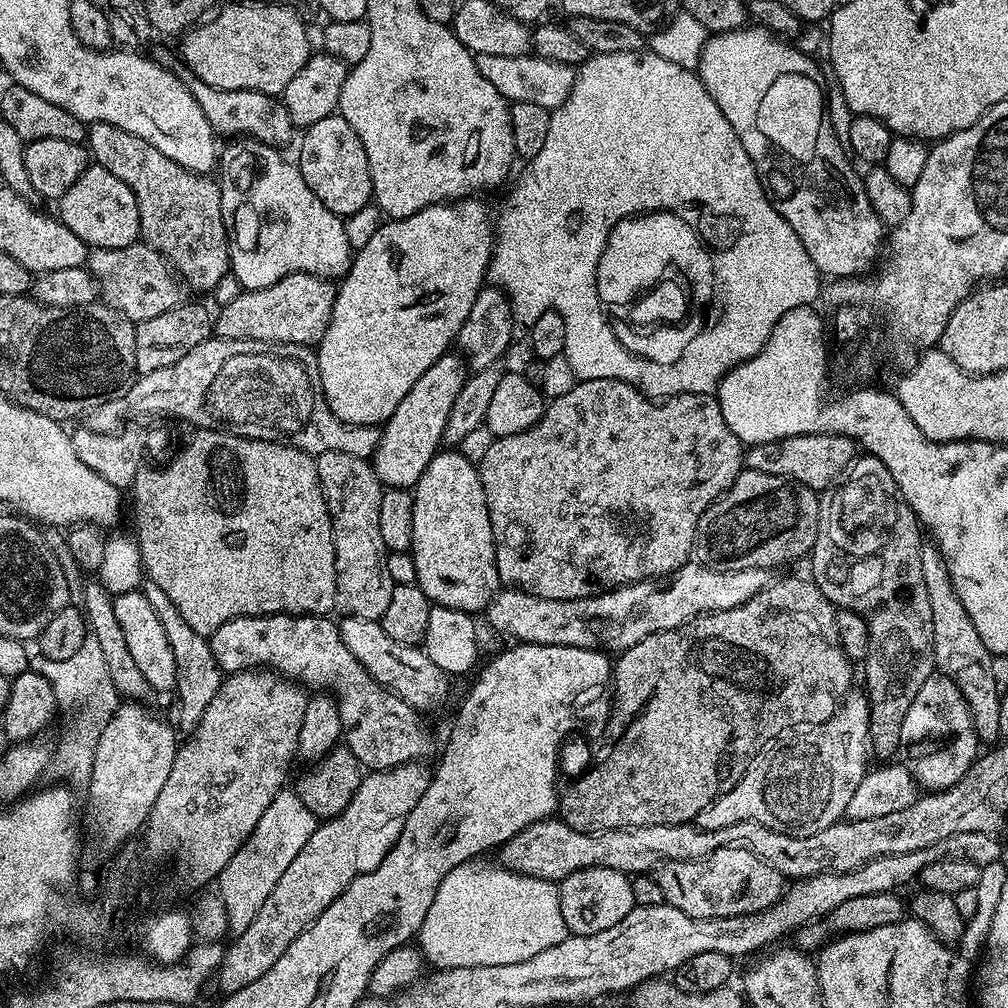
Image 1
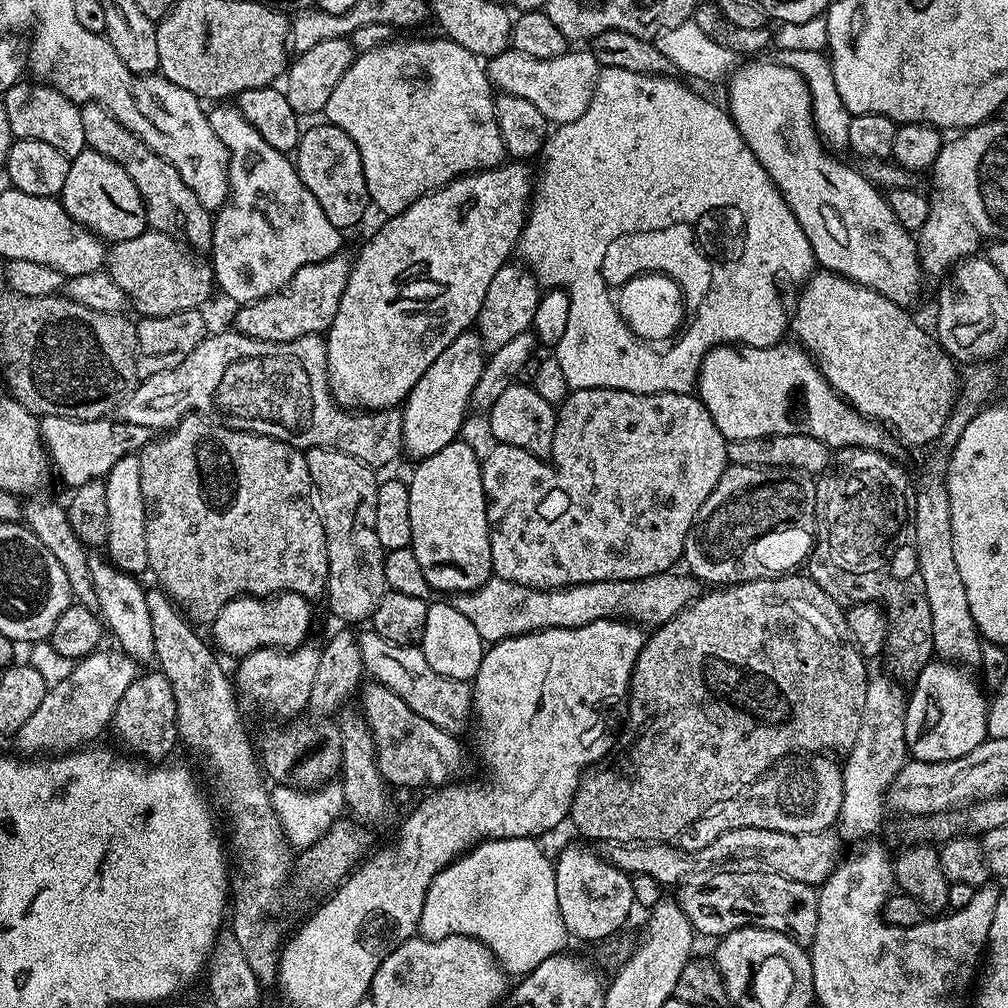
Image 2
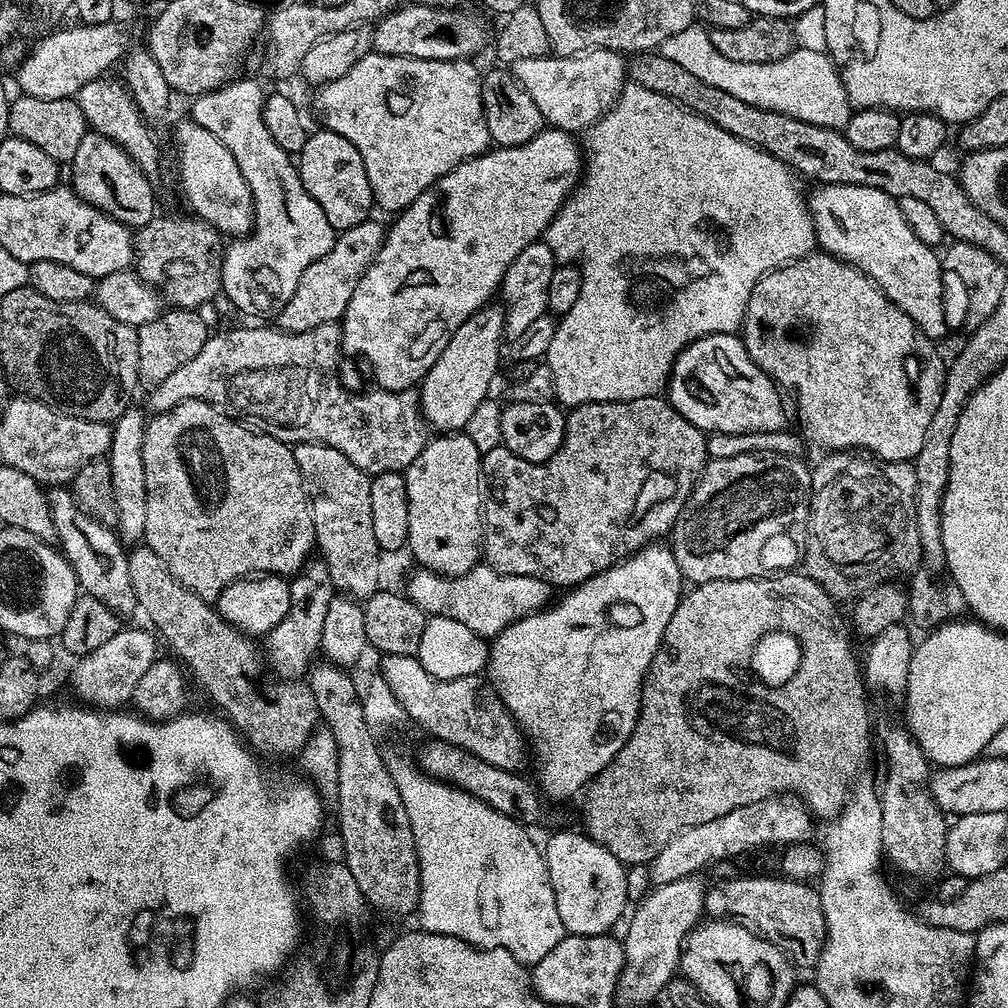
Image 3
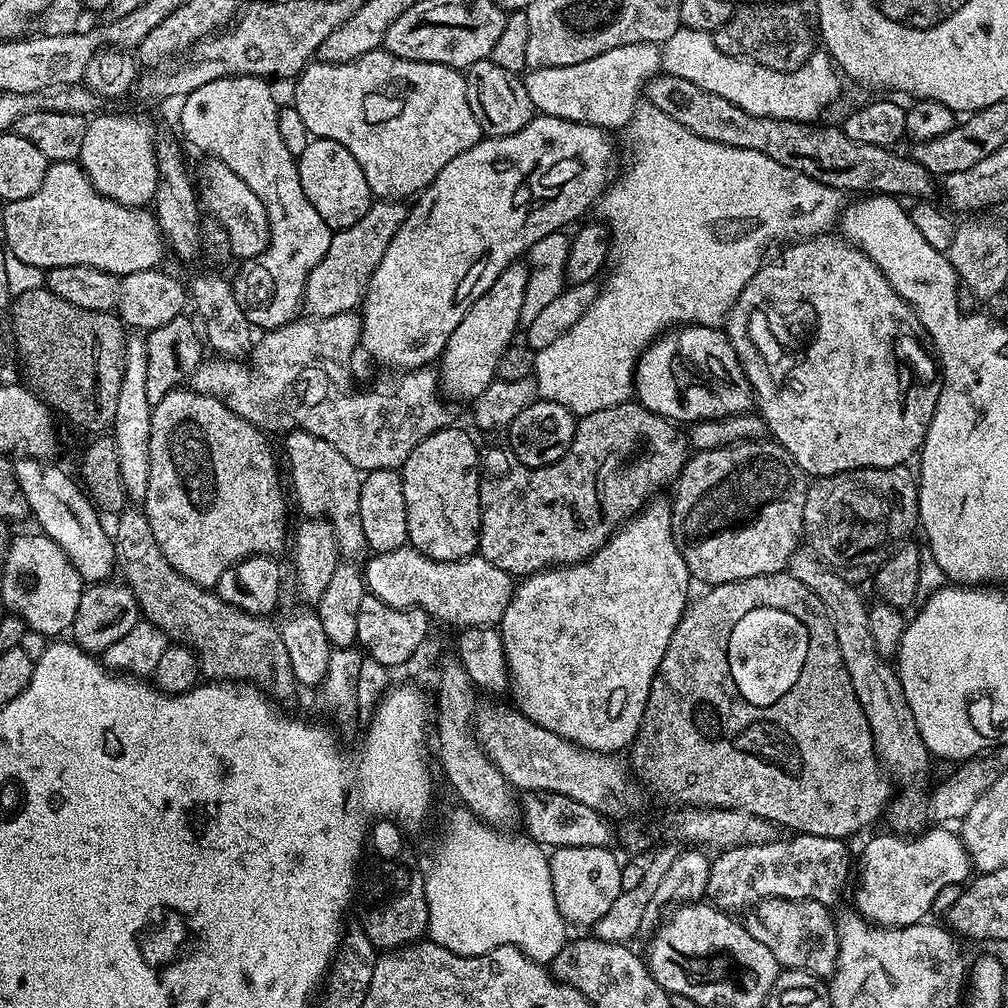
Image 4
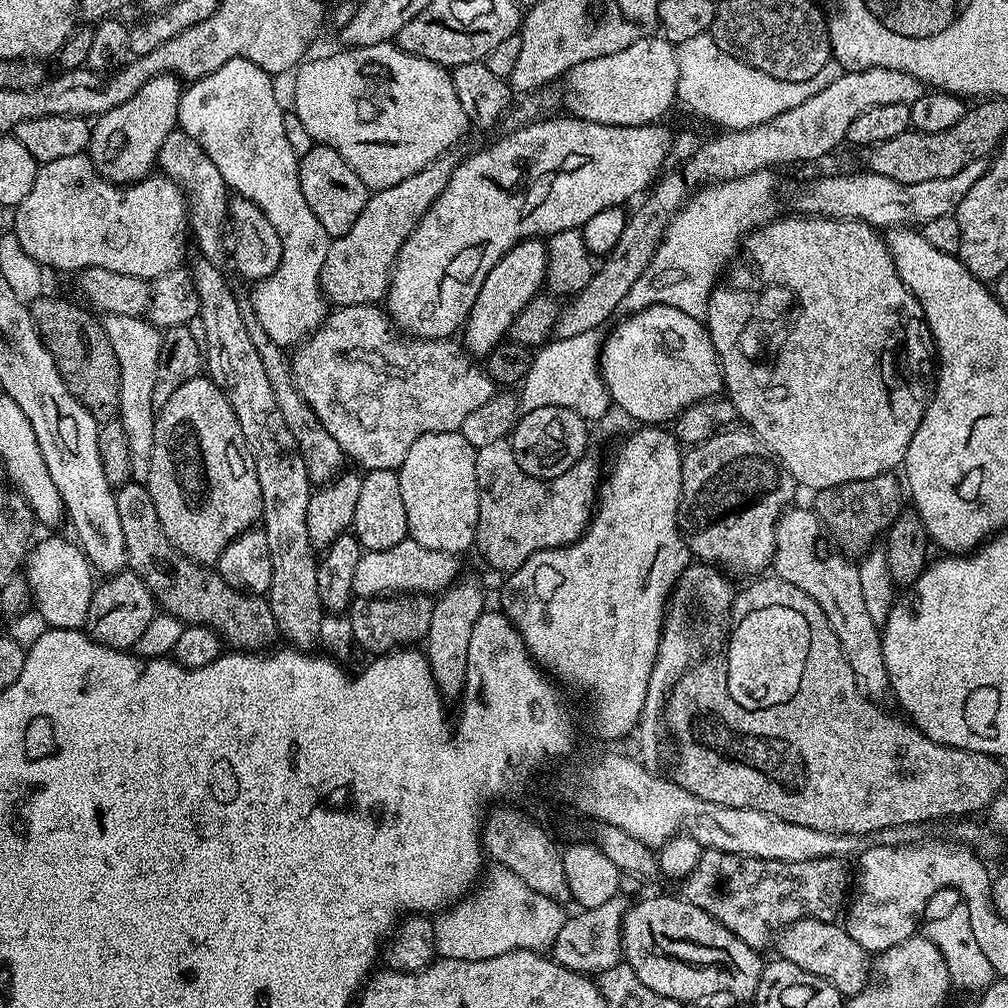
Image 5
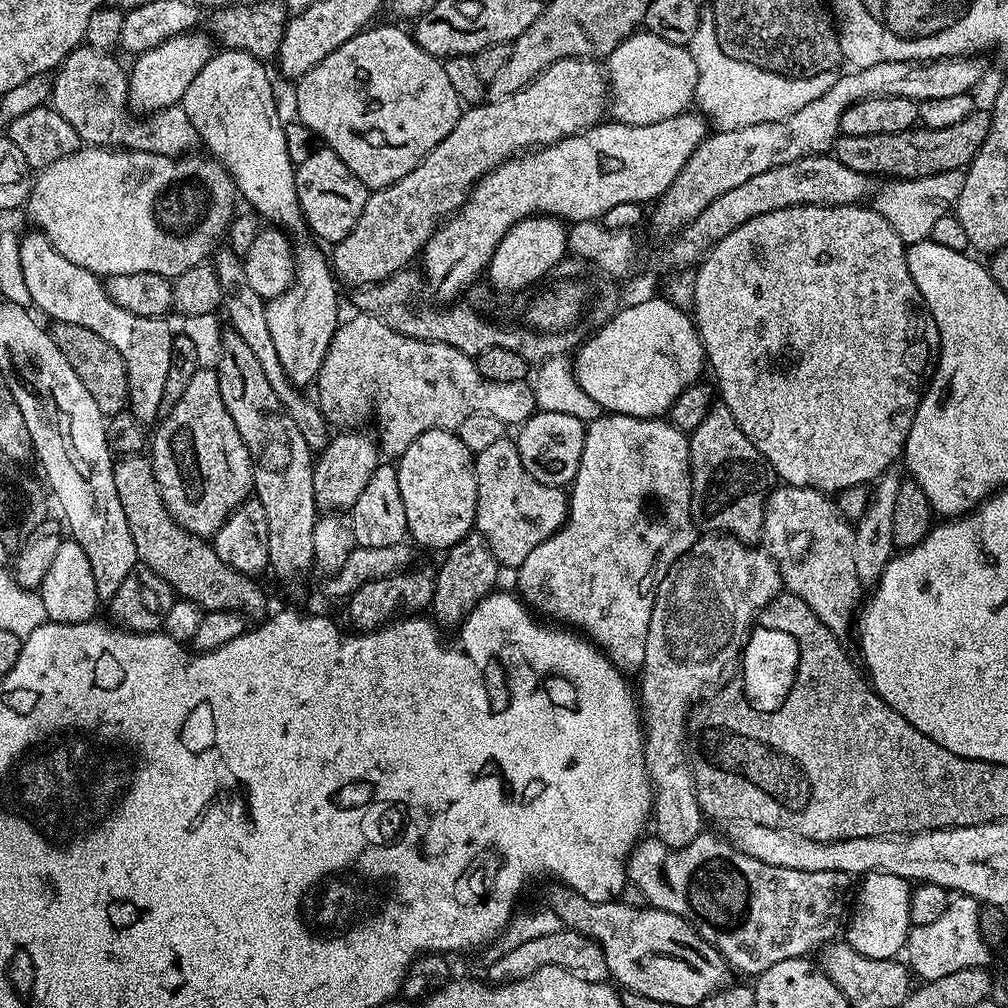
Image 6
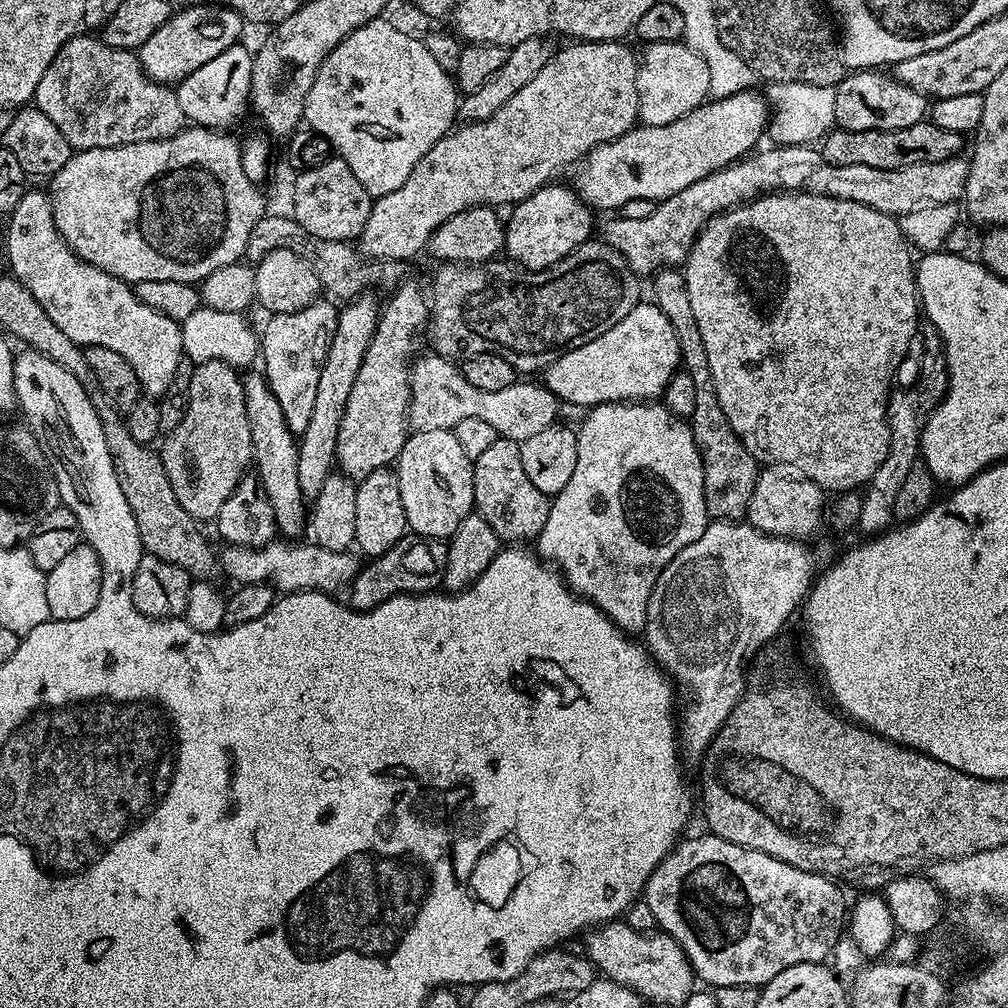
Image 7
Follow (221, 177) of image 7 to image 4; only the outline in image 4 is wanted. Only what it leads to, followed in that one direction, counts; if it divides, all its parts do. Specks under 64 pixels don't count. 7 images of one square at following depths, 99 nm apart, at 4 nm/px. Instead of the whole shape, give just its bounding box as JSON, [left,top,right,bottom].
[4,160,166,278]

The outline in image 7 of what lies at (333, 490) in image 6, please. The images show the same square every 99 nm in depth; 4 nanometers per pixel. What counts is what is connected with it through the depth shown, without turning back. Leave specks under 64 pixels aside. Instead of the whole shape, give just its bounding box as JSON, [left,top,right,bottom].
[335,282,430,482]

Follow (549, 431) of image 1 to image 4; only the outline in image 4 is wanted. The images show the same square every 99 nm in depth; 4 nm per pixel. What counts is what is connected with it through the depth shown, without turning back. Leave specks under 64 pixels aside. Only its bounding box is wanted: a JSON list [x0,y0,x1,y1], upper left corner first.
[479,402,690,578]

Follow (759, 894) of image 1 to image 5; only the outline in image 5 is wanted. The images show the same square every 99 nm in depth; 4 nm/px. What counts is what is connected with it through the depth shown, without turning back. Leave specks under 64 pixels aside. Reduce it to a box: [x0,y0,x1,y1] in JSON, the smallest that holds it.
[774,916,870,998]

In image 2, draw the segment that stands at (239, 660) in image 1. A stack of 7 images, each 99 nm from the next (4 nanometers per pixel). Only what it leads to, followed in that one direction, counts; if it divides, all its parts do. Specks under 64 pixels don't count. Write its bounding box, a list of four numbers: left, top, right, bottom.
[210,592,460,790]

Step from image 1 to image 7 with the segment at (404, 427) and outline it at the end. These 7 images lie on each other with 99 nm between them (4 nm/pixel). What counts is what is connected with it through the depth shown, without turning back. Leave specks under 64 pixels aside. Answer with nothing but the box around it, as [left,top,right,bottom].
[503,182,593,272]

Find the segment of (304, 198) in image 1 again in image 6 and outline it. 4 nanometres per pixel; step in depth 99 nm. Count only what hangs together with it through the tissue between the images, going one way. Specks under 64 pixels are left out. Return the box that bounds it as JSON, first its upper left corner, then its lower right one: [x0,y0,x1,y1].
[182,51,342,386]

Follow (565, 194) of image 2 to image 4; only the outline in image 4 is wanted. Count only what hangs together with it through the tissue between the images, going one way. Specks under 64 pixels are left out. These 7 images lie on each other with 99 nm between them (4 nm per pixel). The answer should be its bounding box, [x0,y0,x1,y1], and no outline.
[534,102,846,418]

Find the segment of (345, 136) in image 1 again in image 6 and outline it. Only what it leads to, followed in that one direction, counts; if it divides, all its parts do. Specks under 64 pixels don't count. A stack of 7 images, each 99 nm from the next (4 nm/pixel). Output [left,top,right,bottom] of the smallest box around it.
[296,146,370,246]

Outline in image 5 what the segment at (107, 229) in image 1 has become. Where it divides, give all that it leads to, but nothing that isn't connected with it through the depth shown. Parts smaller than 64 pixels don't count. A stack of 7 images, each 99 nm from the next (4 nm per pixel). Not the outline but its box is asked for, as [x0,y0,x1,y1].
[87,76,182,184]

